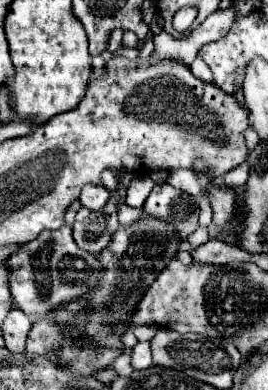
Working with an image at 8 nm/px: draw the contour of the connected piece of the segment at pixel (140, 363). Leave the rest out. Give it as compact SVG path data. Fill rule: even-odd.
M136 343L132 347L132 367L134 369L146 369L150 365L152 365L150 343Z

